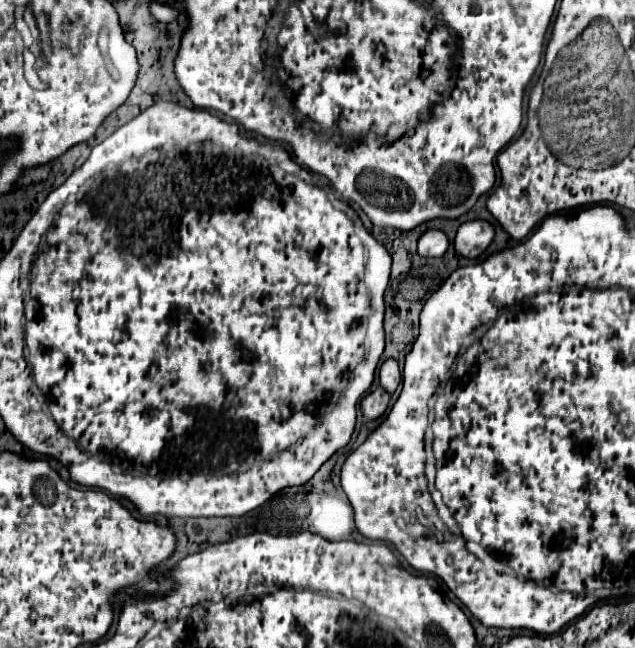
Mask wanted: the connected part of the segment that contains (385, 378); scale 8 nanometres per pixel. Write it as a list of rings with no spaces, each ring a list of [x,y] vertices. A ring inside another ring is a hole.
[[[386,359],[380,367],[380,385],[388,391],[388,393],[394,393],[398,383],[400,383],[400,367],[398,367],[398,361],[396,359]]]

